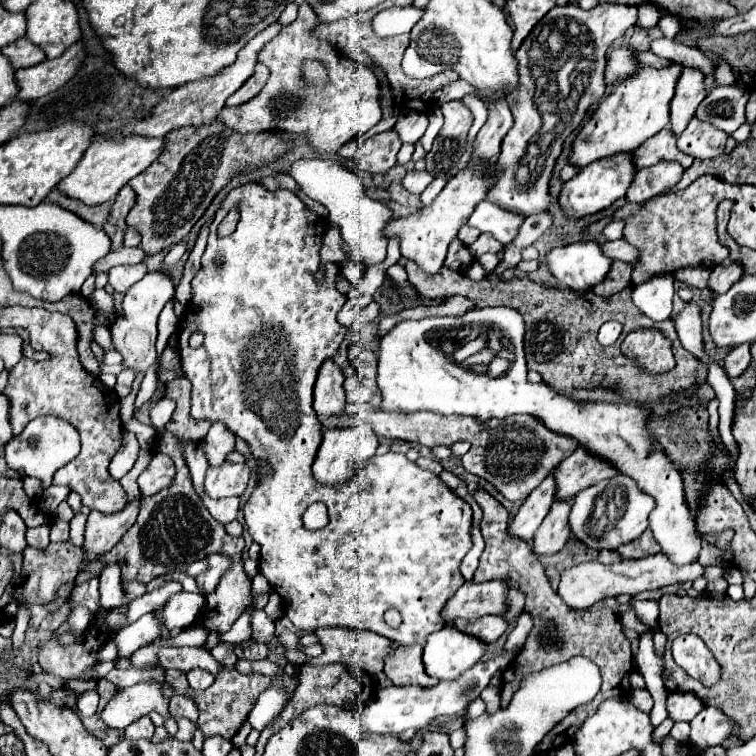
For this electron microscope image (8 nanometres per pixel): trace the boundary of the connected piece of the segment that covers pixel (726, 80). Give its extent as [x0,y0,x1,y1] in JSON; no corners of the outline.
[715,62,735,86]

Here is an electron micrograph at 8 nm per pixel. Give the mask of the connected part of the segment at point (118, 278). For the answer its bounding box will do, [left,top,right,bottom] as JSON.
[109,262,147,294]

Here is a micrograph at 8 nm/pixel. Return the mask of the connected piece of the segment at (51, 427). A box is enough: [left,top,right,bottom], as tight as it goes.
[5,416,81,488]

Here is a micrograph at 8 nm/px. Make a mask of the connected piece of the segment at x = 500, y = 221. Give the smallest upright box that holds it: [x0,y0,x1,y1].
[469,200,525,244]

